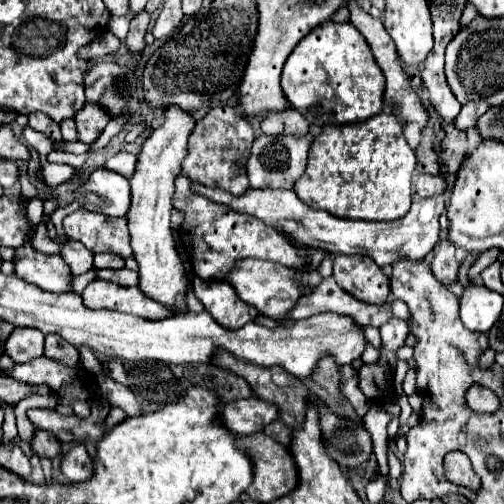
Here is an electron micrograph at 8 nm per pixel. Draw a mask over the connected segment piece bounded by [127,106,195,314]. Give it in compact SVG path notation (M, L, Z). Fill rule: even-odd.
M171 106L165 110L165 122L151 132L145 140L141 154L137 158L137 168L131 182L131 210L127 212L129 220L129 234L131 234L131 248L133 258L137 260L139 272L139 290L143 290L149 298L163 306L171 306L175 314L185 314L187 310L187 286L189 278L185 266L175 250L169 216L171 216L171 196L175 192L175 178L181 174L181 162L187 156L187 136L191 134L195 122L193 118Z

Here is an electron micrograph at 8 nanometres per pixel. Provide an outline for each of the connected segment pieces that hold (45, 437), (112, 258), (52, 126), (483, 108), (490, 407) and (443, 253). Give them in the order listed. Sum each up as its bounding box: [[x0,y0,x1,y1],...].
[[31,430,59,458],[95,254,125,268],[27,112,63,144],[453,100,487,132],[467,386,499,412],[431,240,459,286]]

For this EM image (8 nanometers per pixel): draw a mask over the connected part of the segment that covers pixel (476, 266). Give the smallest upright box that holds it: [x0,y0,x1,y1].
[469,248,501,282]

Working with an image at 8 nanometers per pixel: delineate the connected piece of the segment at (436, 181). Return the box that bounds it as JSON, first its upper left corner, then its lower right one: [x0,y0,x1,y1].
[415,174,447,198]

